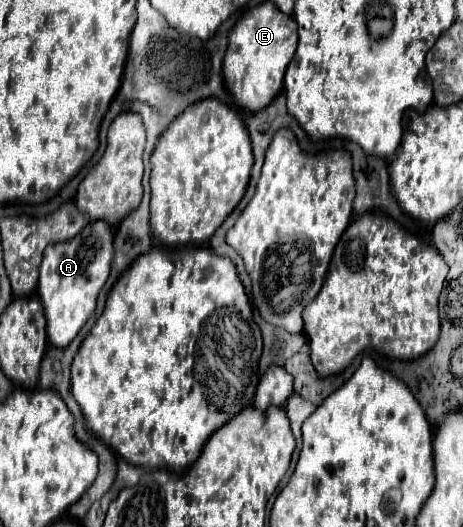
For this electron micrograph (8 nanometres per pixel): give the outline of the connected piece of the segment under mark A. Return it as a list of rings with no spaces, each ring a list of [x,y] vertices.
[[[105,221],[87,225],[71,241],[47,247],[43,263],[39,265],[37,295],[45,311],[47,339],[51,345],[63,349],[77,337],[85,321],[95,311],[95,301],[109,277],[111,261],[113,261],[113,229]]]

